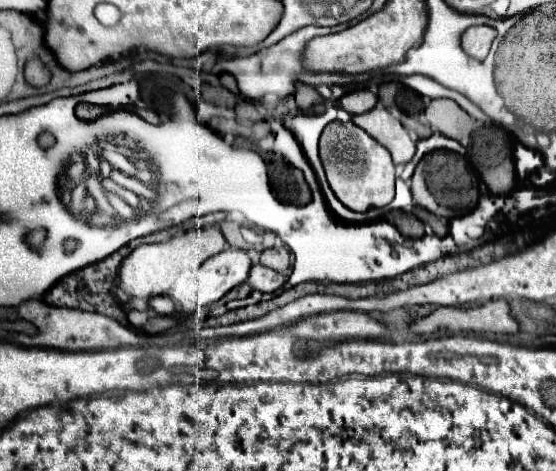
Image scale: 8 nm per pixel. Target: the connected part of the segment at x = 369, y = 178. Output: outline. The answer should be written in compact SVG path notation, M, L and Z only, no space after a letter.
M333 121L325 127L319 141L321 161L325 165L327 181L335 193L335 197L349 207L351 211L365 213L373 207L385 207L395 197L395 165L391 163L391 155L379 145L373 137L369 137L355 123Z

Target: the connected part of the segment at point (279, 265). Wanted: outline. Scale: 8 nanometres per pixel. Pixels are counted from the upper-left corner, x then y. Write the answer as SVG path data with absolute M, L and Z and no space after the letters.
M287 245L265 249L261 253L261 263L275 269L275 271L281 271L281 273L289 275L291 273L291 251L289 251Z

